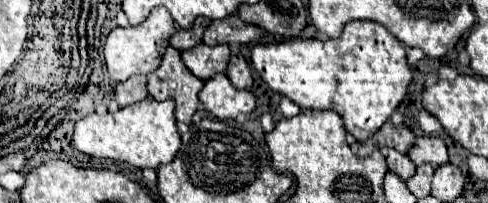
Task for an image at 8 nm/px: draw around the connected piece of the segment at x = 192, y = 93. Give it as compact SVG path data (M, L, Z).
M168 46L160 68L156 72L150 72L146 78L148 78L148 94L156 100L174 98L176 120L190 124L196 112L198 92L204 86L204 82L196 80L196 76L192 76L192 72L184 68L184 62L180 60L180 50Z

